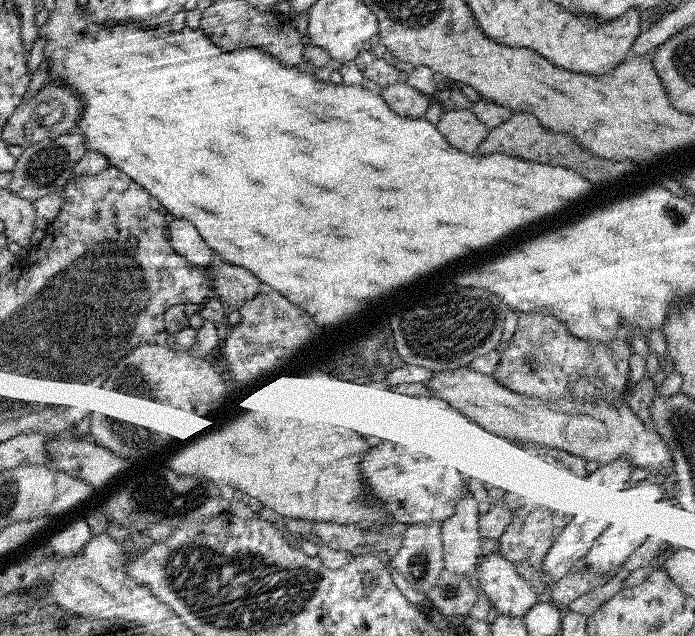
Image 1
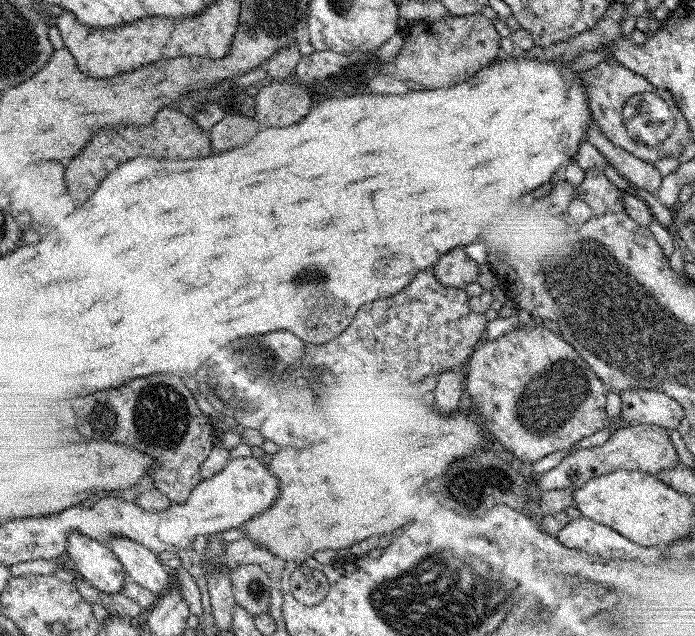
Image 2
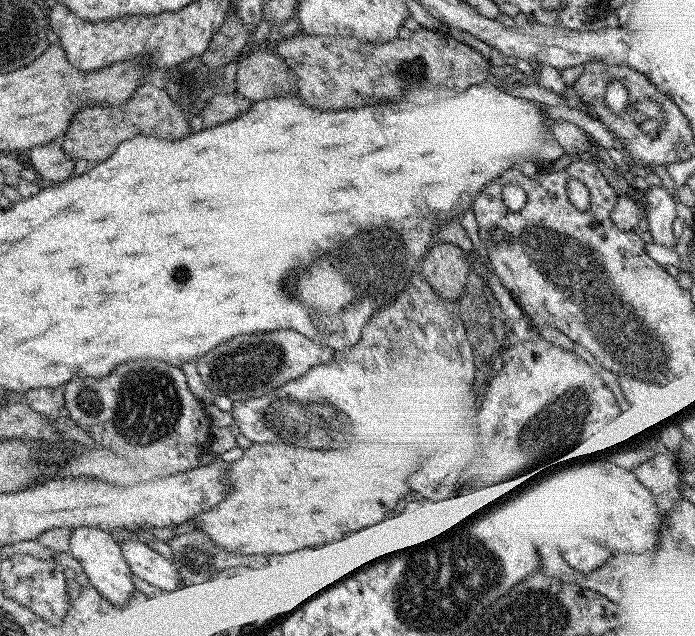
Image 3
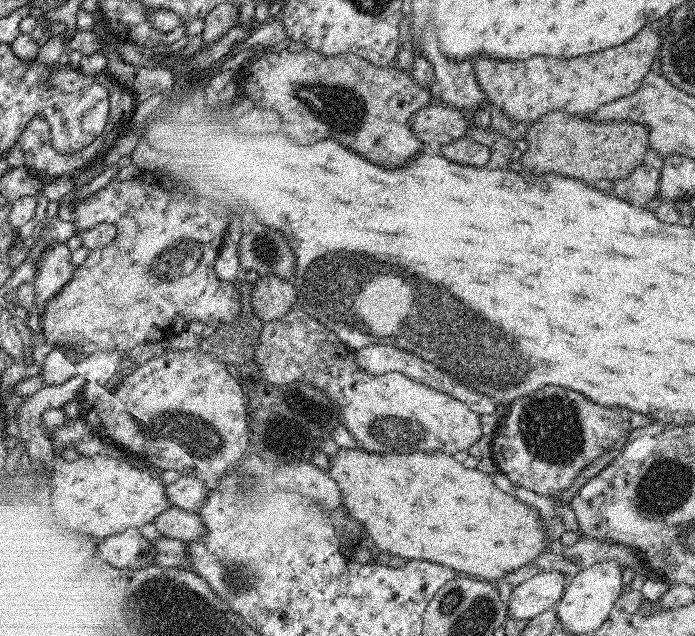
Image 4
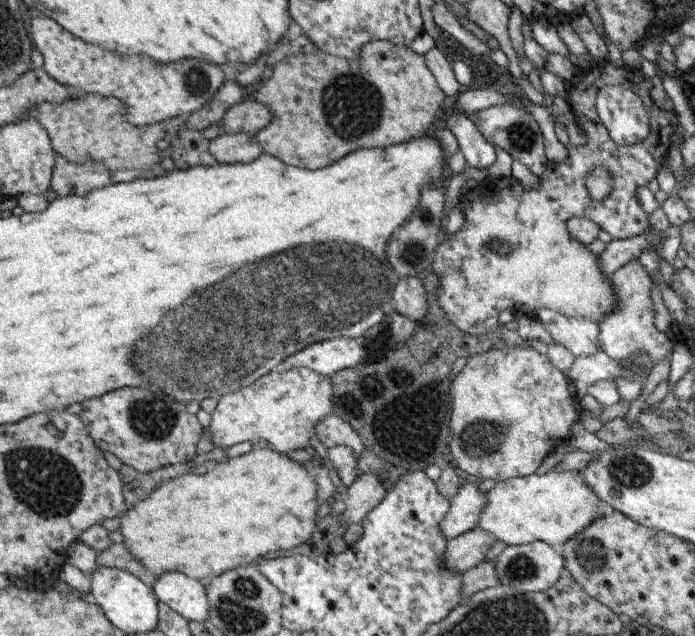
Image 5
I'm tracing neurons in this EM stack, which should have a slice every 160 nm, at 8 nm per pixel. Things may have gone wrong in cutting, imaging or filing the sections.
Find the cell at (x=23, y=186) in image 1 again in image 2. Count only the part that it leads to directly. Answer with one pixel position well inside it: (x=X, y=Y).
(x=639, y=173)

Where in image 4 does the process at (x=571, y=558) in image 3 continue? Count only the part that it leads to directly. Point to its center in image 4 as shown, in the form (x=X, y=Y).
(x=128, y=549)

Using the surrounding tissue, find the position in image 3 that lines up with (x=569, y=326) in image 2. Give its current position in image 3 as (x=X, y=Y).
(x=579, y=332)

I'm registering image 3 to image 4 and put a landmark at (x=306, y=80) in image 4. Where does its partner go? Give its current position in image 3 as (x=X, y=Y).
(x=395, y=61)

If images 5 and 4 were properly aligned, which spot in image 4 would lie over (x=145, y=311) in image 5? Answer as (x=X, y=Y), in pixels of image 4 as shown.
(x=559, y=320)

